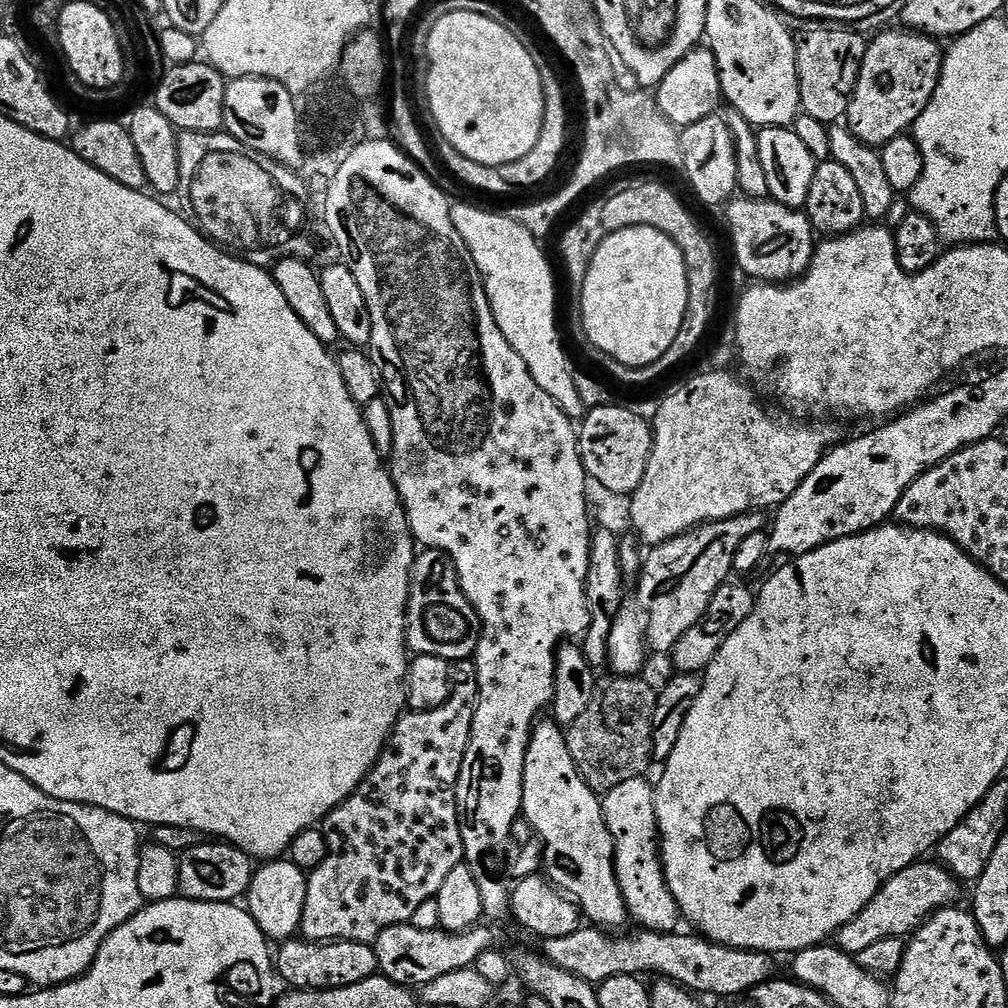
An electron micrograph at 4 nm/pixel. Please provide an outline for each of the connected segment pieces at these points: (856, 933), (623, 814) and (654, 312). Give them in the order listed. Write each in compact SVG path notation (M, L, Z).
M917 862L889 878L880 888L880 893L853 920L840 927L834 937L835 947L856 957L866 950L866 946L874 946L874 942L882 942L891 936L904 938L915 933L921 924L941 908L955 905L956 895L961 888L956 877L939 863L924 863Z
M647 779L622 782L622 786L614 786L614 790L603 793L604 817L606 826L616 843L616 877L622 898L628 907L628 915L637 920L641 929L649 932L674 932L681 927L680 907L670 892L670 886L664 877L664 862L660 855L660 827L656 821L656 788L647 784Z
M650 226L623 228L605 235L602 246L598 246L590 262L586 282L580 291L578 311L584 319L587 343L605 352L625 368L645 368L658 362L658 358L662 358L670 346L674 346L674 338L678 338L678 330L682 330L687 309L686 262L682 258L682 250L678 250L670 237Z

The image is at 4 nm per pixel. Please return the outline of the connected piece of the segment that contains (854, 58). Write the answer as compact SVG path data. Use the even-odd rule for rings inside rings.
M812 26L804 37L796 40L796 69L800 83L800 106L803 115L817 119L827 126L836 126L847 117L852 101L852 92L860 77L860 68L864 65L866 40L856 32L844 28L848 26Z

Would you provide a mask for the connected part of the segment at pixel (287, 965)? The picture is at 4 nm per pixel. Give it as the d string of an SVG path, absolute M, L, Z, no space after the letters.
M303 938L285 940L279 945L274 968L292 990L334 990L354 986L377 975L378 958L372 944L359 944L342 939L335 942L309 942Z

